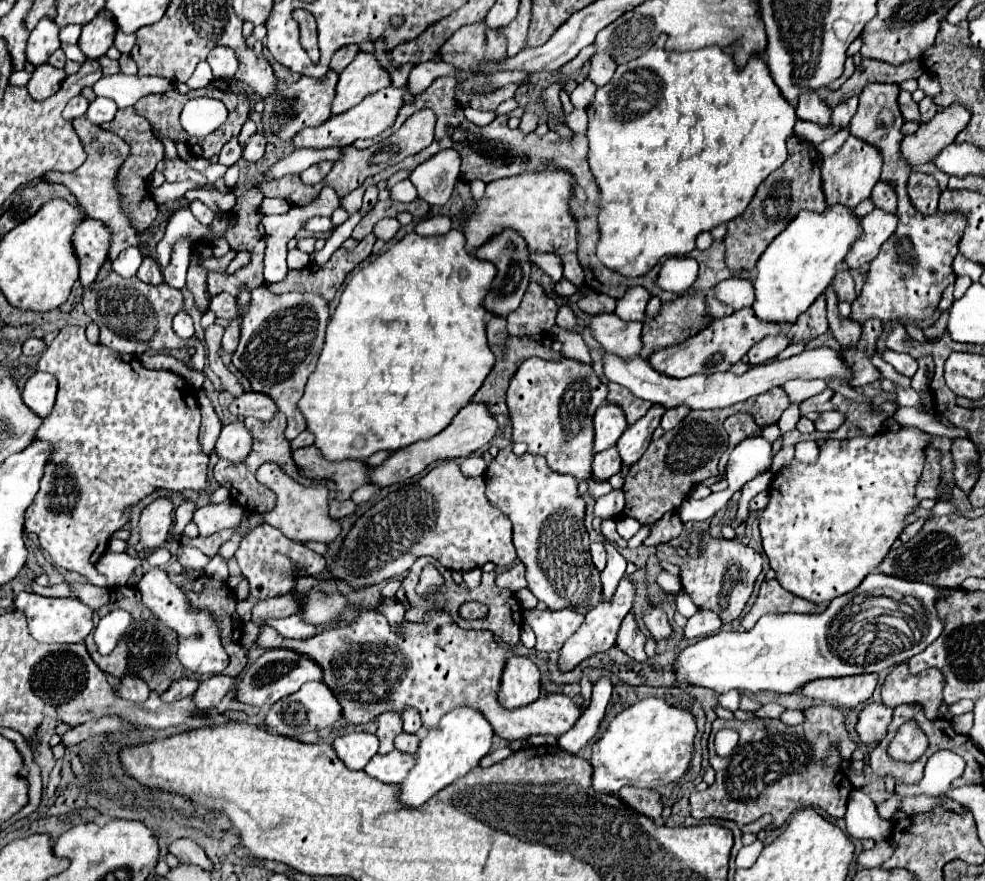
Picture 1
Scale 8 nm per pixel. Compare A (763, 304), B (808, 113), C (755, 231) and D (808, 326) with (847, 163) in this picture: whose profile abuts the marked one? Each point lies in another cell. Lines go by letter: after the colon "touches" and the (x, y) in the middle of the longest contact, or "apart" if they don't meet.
A: touches (842, 203)
B: apart
C: touches (821, 182)
D: apart

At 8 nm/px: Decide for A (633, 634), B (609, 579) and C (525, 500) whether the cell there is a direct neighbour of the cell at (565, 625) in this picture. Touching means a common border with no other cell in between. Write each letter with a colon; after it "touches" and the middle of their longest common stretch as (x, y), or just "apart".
A: apart
B: apart
C: touches (567, 608)

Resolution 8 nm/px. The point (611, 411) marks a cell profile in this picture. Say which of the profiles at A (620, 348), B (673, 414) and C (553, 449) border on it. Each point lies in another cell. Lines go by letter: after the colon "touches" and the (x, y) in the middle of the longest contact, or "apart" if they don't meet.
A: apart
B: apart
C: touches (594, 428)

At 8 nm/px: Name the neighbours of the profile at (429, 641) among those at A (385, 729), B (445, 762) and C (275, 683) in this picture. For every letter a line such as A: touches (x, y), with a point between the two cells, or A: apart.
A: touches (387, 710)
B: touches (471, 706)
C: touches (303, 654)

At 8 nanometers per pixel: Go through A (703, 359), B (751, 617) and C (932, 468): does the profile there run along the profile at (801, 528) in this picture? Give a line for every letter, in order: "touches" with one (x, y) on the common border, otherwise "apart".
A: apart
B: touches (797, 595)
C: touches (920, 474)

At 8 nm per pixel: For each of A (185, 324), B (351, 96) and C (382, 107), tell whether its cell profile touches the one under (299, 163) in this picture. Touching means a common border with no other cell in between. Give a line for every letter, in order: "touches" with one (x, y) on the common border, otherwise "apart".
A: apart
B: apart
C: touches (319, 148)

